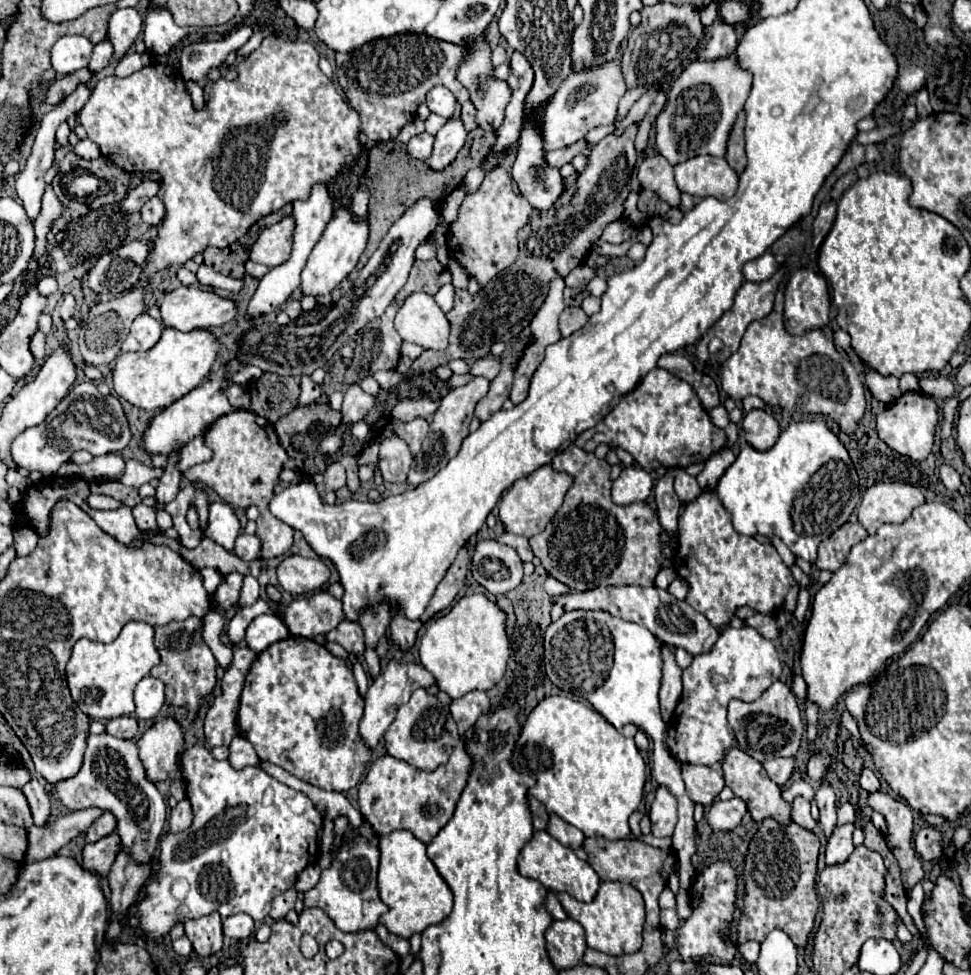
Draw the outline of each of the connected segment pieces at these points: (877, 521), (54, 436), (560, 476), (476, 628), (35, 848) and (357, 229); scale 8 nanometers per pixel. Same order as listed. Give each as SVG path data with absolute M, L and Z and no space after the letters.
M877 483L869 487L857 507L859 523L869 535L885 523L901 523L911 511L923 503L923 493L907 483Z
M91 381L75 385L69 395L57 405L57 409L37 427L25 429L15 437L11 445L11 455L17 467L27 471L41 471L45 477L57 473L59 465L71 459L71 453L85 449L91 455L105 455L121 451L129 445L131 431L117 397L103 397Z
M545 465L537 469L537 473L531 473L529 477L519 479L511 489L503 493L499 503L499 521L503 523L505 531L527 539L541 533L545 525L551 521L553 513L557 513L557 509L561 507L569 485L571 485L571 477L567 473L553 471L551 465Z
M465 595L453 609L429 621L419 643L421 665L435 677L439 691L457 699L469 691L489 691L503 675L509 659L505 613L485 595Z
M81 809L73 811L65 817L59 817L53 823L47 823L43 827L31 825L27 829L27 853L25 861L41 861L51 855L55 855L63 845L67 845L71 839L75 839L79 833L87 831L89 825L103 813L103 809Z
M339 207L331 221L327 223L321 239L317 241L317 245L313 247L309 261L301 273L301 287L305 295L325 295L331 293L357 265L361 253L365 251L367 245L367 237L369 237L369 219L359 217L355 221L353 209L351 207Z

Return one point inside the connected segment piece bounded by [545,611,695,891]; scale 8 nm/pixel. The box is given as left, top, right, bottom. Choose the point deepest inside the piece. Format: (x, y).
(615, 665)

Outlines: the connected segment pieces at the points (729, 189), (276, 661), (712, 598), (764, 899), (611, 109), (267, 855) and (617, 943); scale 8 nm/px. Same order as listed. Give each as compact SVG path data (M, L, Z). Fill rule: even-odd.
M699 155L675 165L675 181L681 193L693 197L717 197L721 201L733 197L737 189L737 173L723 157Z
M289 637L269 645L253 661L245 677L237 725L241 735L253 743L259 759L271 761L301 781L325 791L349 791L359 785L365 765L373 757L373 751L359 737L363 705L365 701L345 659L335 657L323 645L307 637Z
M703 491L685 507L683 515L679 517L679 551L675 555L675 569L689 585L689 595L685 601L695 611L703 613L715 627L727 625L731 621L731 613L743 605L749 605L763 615L775 615L781 609L789 587L795 583L789 567L781 561L773 545L759 543L757 539L745 537L733 529L731 513L723 507L715 491Z
M763 821L753 835L745 855L745 895L742 916L737 923L737 935L721 933L727 945L741 945L750 940L762 943L774 929L785 931L795 947L801 951L813 929L815 913L819 907L815 877L817 877L819 839L815 833L799 825L777 825L777 821Z
M621 45L617 51L617 57L595 67L577 69L571 65L569 75L561 81L557 91L547 99L545 105L541 105L531 117L523 117L523 123L533 121L541 139L543 139L543 151L553 151L561 147L569 147L575 141L583 139L587 131L595 127L605 127L615 123L617 119L617 105L621 97L627 91L625 77L621 75L621 57L625 53L625 47Z
M193 745L183 753L181 775L187 785L187 799L193 807L193 823L187 831L161 839L161 871L147 887L145 901L129 909L129 913L139 913L141 929L153 941L159 941L177 921L199 919L213 911L223 919L235 913L247 913L255 921L263 921L271 911L271 901L285 889L295 887L297 875L309 865L311 851L317 851L317 831L323 823L323 817L305 793L275 781L263 769L233 769L229 761L215 759L203 745ZM175 881L187 881L187 893L183 897L175 897Z
M607 881L607 883L601 883L601 889L591 903L581 903L573 899L569 893L559 893L559 901L563 909L567 911L567 915L583 925L587 945L591 949L597 949L607 955L625 955L625 953L635 953L637 949L641 949L645 903L641 893L633 885Z

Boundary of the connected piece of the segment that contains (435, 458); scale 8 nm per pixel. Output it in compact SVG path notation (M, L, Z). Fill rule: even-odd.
M473 377L465 387L457 387L451 389L443 399L439 409L435 411L435 417L429 425L429 435L421 447L421 453L415 455L413 465L409 469L409 483L411 485L421 485L425 481L429 481L429 477L433 477L439 469L443 469L455 455L457 449L461 447L461 441L469 435L469 423L473 419L473 411L479 399L483 399L489 391L489 381L485 377Z

